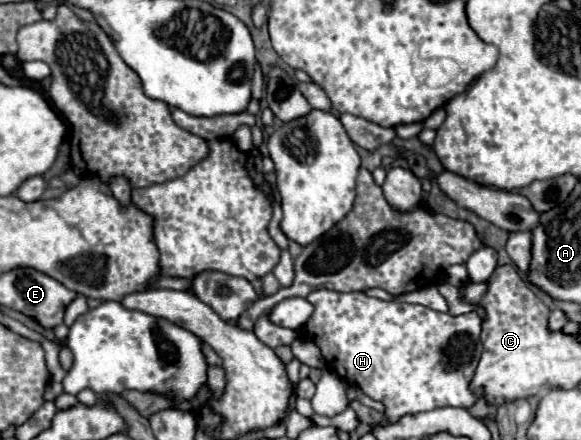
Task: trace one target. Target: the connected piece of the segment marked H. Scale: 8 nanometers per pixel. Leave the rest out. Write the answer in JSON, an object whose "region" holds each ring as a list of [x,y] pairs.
{"region":[[[315,290],[307,296],[307,300],[315,306],[315,312],[303,326],[303,334],[321,348],[327,366],[335,370],[345,382],[363,388],[363,392],[371,400],[383,402],[383,416],[387,418],[387,422],[399,422],[407,414],[419,414],[441,406],[469,410],[481,398],[481,392],[473,394],[469,388],[483,354],[481,318],[477,316],[477,312],[451,316],[447,312],[437,312],[421,304],[369,298],[363,292],[343,294],[331,290]]]}

